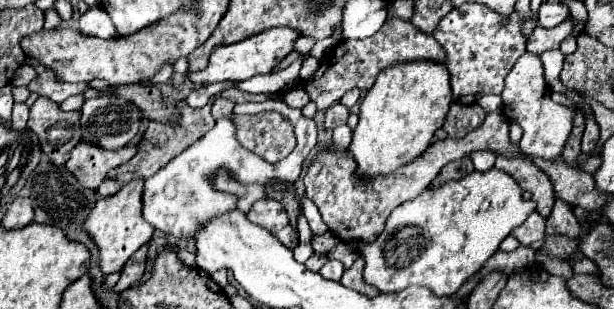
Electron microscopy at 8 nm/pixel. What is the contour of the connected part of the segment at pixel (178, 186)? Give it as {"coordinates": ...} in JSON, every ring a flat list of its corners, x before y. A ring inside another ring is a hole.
{"coordinates":[[265,100,259,104,235,104,233,114,261,114,261,112,279,112,287,116,287,120,293,124,297,146,293,152,275,162,269,164,263,158,255,156,253,152,245,150,241,144,237,144,237,128,231,118,219,118,213,130,209,130,201,140,197,140,193,146,189,146,183,154,173,158,167,166,163,166,153,178,145,180,145,190,143,190,143,218,155,228,161,230,163,234,173,234,177,238,193,238,195,230,199,228,201,222,215,214,225,214,229,210,235,210,237,198,227,192,217,192,211,188,211,176,219,168,227,168,233,172,233,176,243,182,243,184,267,184,275,178,283,178,287,182,295,182,301,172,301,164,311,152,311,148,317,144,317,126,313,120,305,118,301,110,289,108,285,102,279,100]]}

